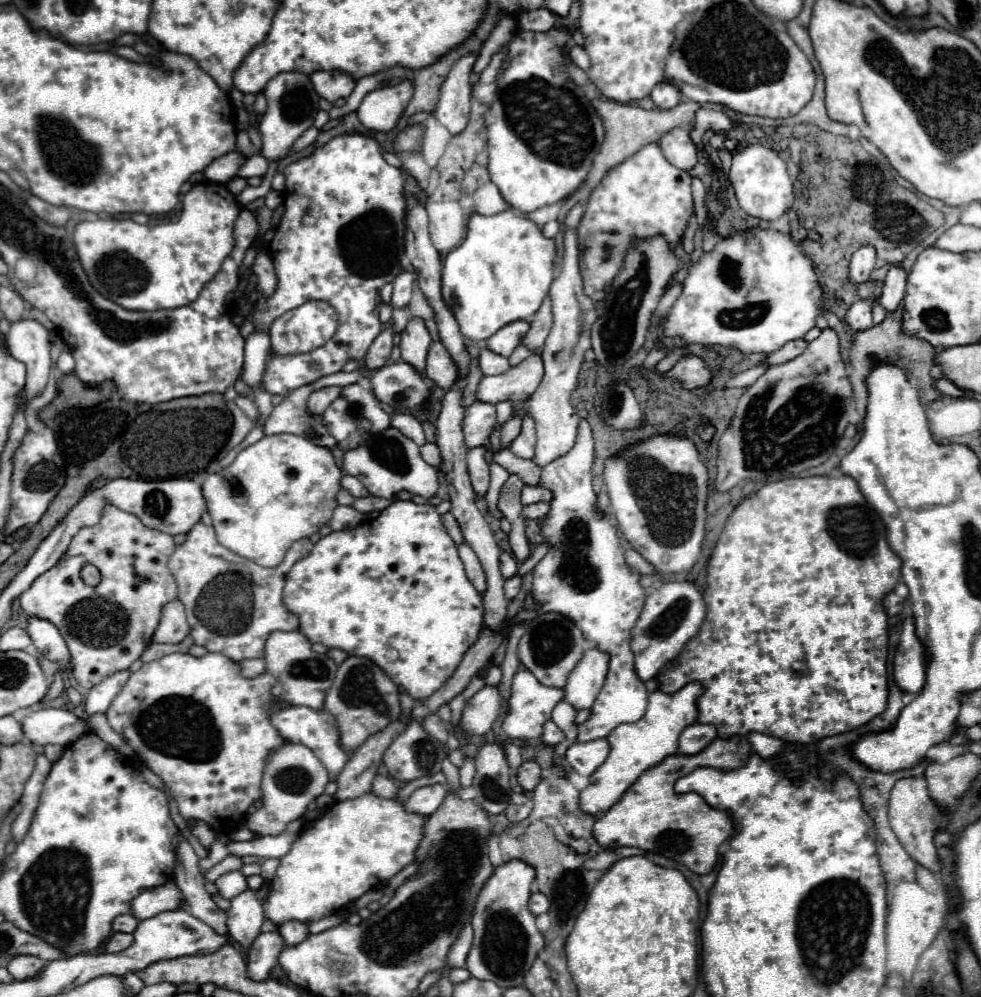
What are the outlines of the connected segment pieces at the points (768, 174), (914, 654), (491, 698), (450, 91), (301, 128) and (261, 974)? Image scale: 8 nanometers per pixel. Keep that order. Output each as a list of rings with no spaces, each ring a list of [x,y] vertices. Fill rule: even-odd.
[[[754,143],[754,145],[732,151],[732,167],[728,173],[728,183],[734,189],[738,205],[748,215],[760,217],[764,221],[774,221],[782,217],[794,201],[792,181],[786,171],[786,163],[780,159],[780,155],[774,149],[762,143]]]
[[[912,617],[904,619],[894,655],[894,681],[906,693],[920,693],[926,683],[926,649],[916,637]]]
[[[484,685],[464,707],[462,729],[472,735],[484,735],[500,715],[500,691],[498,687]],[[498,707],[498,711],[496,711]]]
[[[476,53],[460,57],[440,87],[440,101],[436,105],[434,115],[450,131],[450,135],[462,133],[470,117],[470,101],[472,101],[470,73],[474,61]]]
[[[278,73],[274,79],[270,79],[262,93],[268,99],[268,107],[258,119],[258,133],[262,139],[260,155],[264,155],[268,161],[282,161],[290,153],[294,141],[314,125],[314,117],[320,109],[320,97],[304,73]]]
[[[260,933],[248,951],[248,977],[252,981],[264,981],[270,969],[278,963],[278,955],[284,949],[278,933]]]

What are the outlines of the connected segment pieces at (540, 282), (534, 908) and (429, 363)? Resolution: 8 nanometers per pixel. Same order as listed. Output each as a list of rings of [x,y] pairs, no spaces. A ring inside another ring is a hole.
[[[494,183],[482,185],[474,201],[480,215],[470,217],[464,243],[444,259],[442,295],[460,323],[460,333],[472,341],[484,341],[504,325],[530,319],[538,311],[554,279],[556,247],[528,217],[510,209]]]
[[[532,893],[530,901],[528,901],[528,907],[530,907],[530,911],[534,915],[542,915],[542,913],[546,913],[550,909],[550,901],[542,893]]]
[[[432,341],[426,359],[426,377],[442,389],[450,389],[458,379],[458,367],[440,341]]]

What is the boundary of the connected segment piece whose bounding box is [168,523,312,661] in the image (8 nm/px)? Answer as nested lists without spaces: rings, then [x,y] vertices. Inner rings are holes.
[[[198,523],[194,529],[190,529],[186,535],[186,541],[176,547],[168,565],[176,577],[176,583],[178,583],[178,597],[186,607],[188,623],[192,627],[190,635],[192,635],[194,643],[206,647],[208,651],[222,653],[232,661],[244,661],[244,659],[262,657],[264,643],[266,643],[270,633],[274,633],[274,631],[296,631],[298,619],[296,619],[296,615],[286,611],[286,607],[282,603],[282,589],[286,583],[286,579],[284,579],[286,573],[290,571],[290,567],[298,559],[302,559],[310,553],[310,547],[312,547],[310,539],[300,539],[286,551],[286,555],[278,567],[266,569],[266,567],[260,567],[252,561],[246,561],[246,559],[230,553],[226,547],[222,547],[216,541],[212,527],[204,527],[204,523]]]

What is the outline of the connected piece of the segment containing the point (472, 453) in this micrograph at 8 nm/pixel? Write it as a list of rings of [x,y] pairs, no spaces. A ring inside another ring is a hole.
[[[472,447],[468,451],[468,473],[472,479],[472,487],[478,495],[484,495],[490,483],[490,469],[484,455],[486,455],[486,447]]]

